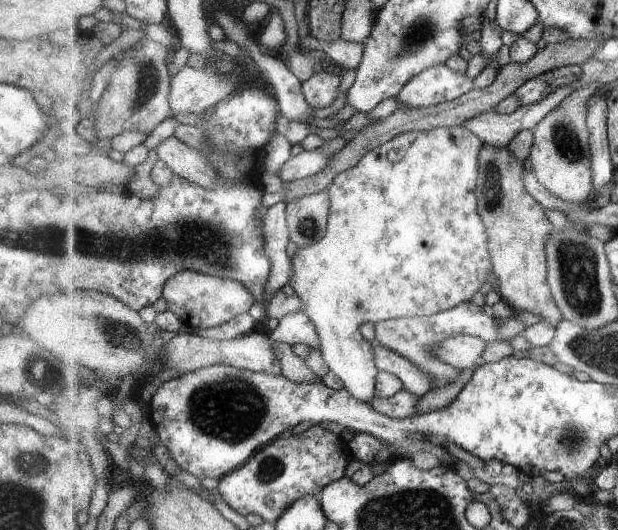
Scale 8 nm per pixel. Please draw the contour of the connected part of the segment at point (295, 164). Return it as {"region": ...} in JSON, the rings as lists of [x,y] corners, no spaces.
{"region":[[[297,150],[280,169],[279,177],[282,181],[291,183],[292,181],[303,179],[331,165],[335,154],[324,156],[318,150],[303,151]]]}

